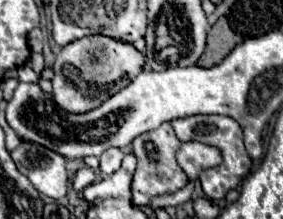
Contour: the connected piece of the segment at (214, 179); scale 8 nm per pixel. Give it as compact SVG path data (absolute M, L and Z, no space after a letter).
M188 116L188 118L172 120L170 124L172 124L180 142L192 142L194 140L194 142L216 146L222 152L222 164L214 166L212 170L204 170L200 174L200 184L202 184L202 190L206 192L208 198L222 200L224 194L228 190L234 190L242 182L242 178L248 174L252 160L248 158L248 154L244 150L242 128L234 118L230 118L230 116Z

